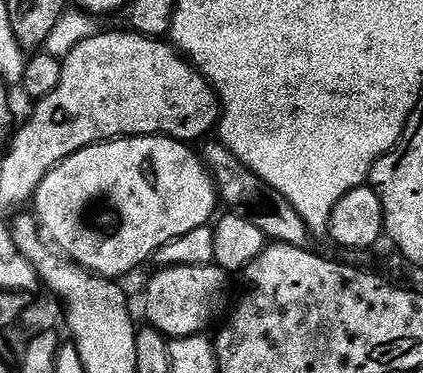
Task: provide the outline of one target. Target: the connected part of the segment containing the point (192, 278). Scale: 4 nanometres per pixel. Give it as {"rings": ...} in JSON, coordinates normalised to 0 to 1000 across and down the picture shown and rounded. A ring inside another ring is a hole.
{"rings":[[[414,708],[407,718],[376,716],[374,732],[355,751],[345,772],[345,847],[352,871],[395,906],[423,901],[461,901],[480,887],[478,879],[506,847],[506,823],[525,794],[539,751],[537,729],[513,708]]]}

